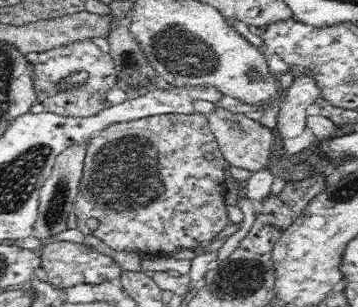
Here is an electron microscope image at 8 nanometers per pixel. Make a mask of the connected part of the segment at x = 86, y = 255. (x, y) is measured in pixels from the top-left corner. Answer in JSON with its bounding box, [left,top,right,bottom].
[40,241,121,290]

